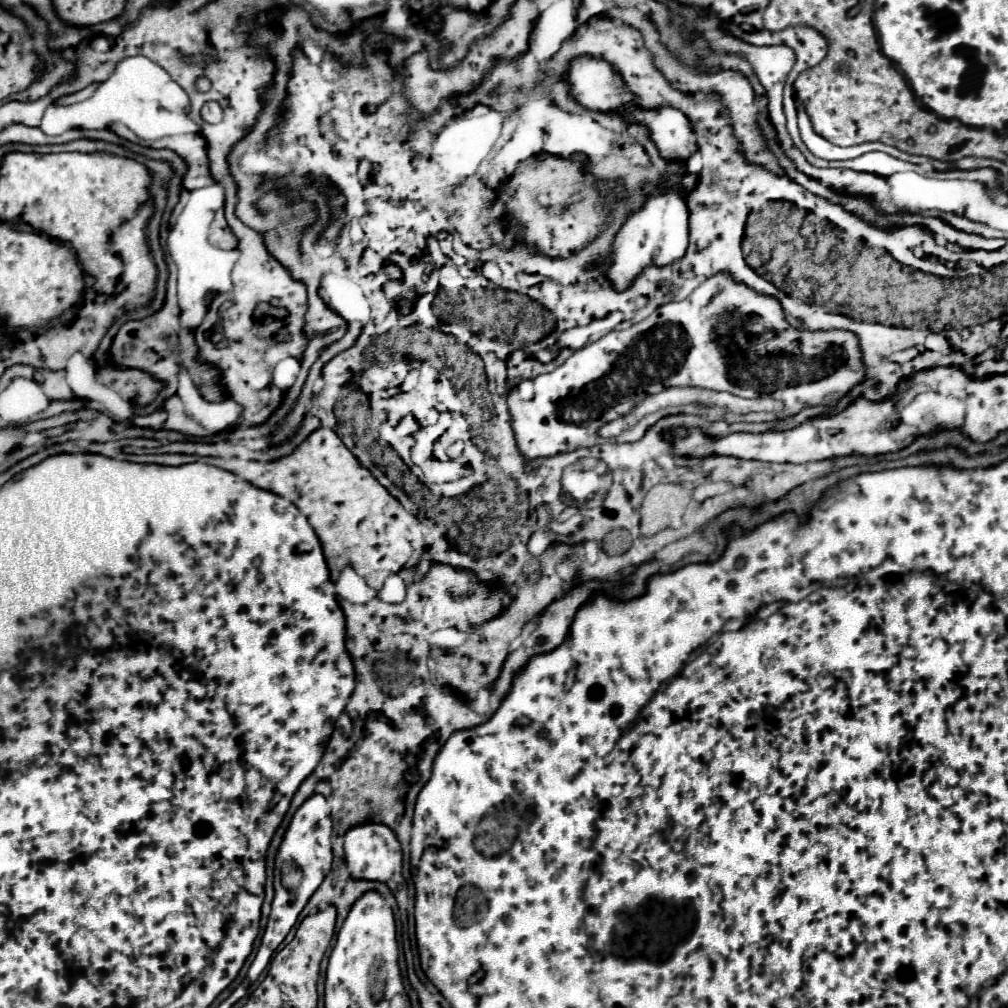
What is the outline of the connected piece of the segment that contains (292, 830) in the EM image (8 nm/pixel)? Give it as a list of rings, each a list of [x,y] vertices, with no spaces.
[[[313,795],[309,797],[293,815],[285,837],[279,845],[277,857],[275,857],[275,899],[271,905],[271,915],[261,939],[261,945],[257,949],[255,961],[251,963],[249,971],[247,971],[247,981],[255,983],[257,977],[261,975],[261,971],[267,967],[273,951],[281,945],[281,941],[287,937],[287,933],[291,931],[291,927],[295,925],[301,909],[305,907],[305,903],[309,901],[309,897],[315,893],[315,889],[321,885],[321,881],[325,879],[325,875],[331,869],[331,861],[333,861],[333,853],[331,853],[331,817],[329,817],[329,805],[325,801],[323,795]]]

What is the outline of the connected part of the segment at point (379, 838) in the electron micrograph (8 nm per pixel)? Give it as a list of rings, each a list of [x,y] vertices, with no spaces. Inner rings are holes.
[[[361,823],[345,833],[345,861],[353,879],[373,879],[383,881],[395,893],[398,906],[408,906],[410,899],[405,889],[405,879],[401,875],[403,853],[395,833],[383,823]]]

